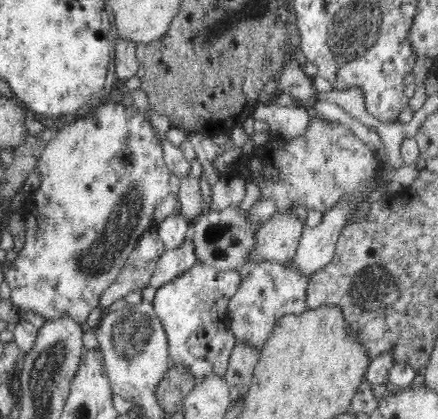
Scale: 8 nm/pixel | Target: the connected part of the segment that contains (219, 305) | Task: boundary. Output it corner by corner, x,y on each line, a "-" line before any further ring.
197,261
190,269
156,289
152,303
169,341
171,363
191,371
198,383
212,373
220,377
226,373
237,339
230,331
225,312
230,297
238,291
239,282
237,270
217,270

